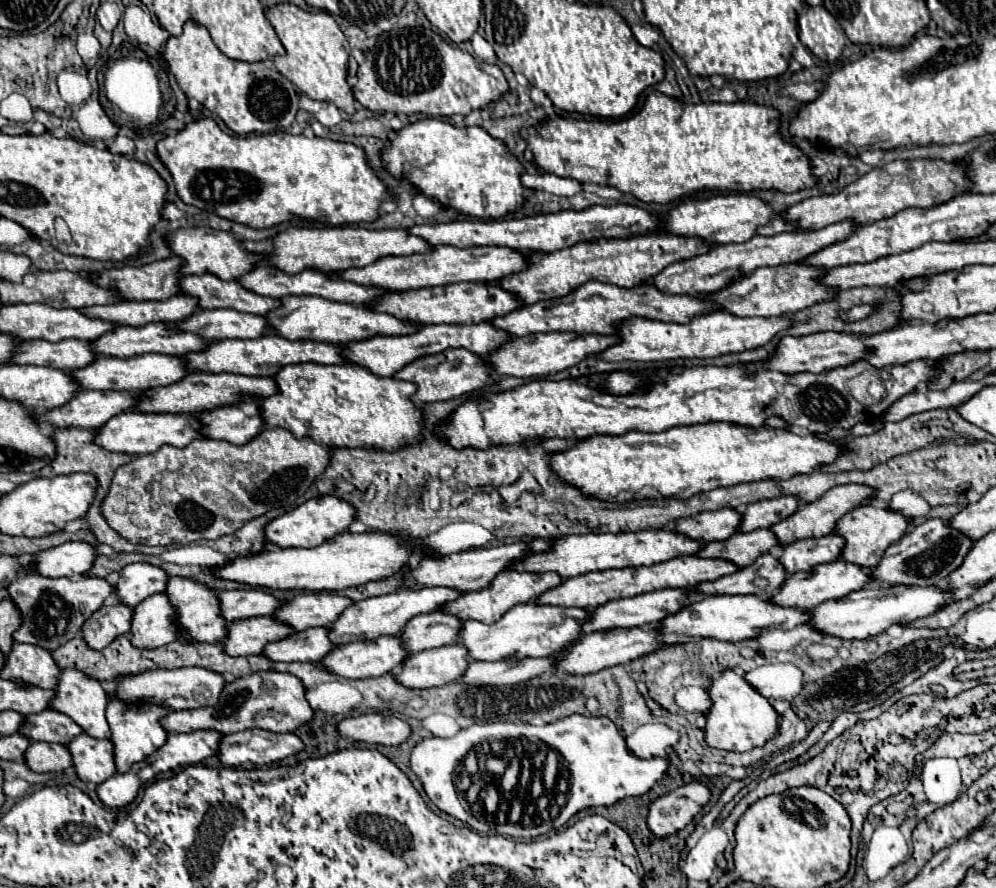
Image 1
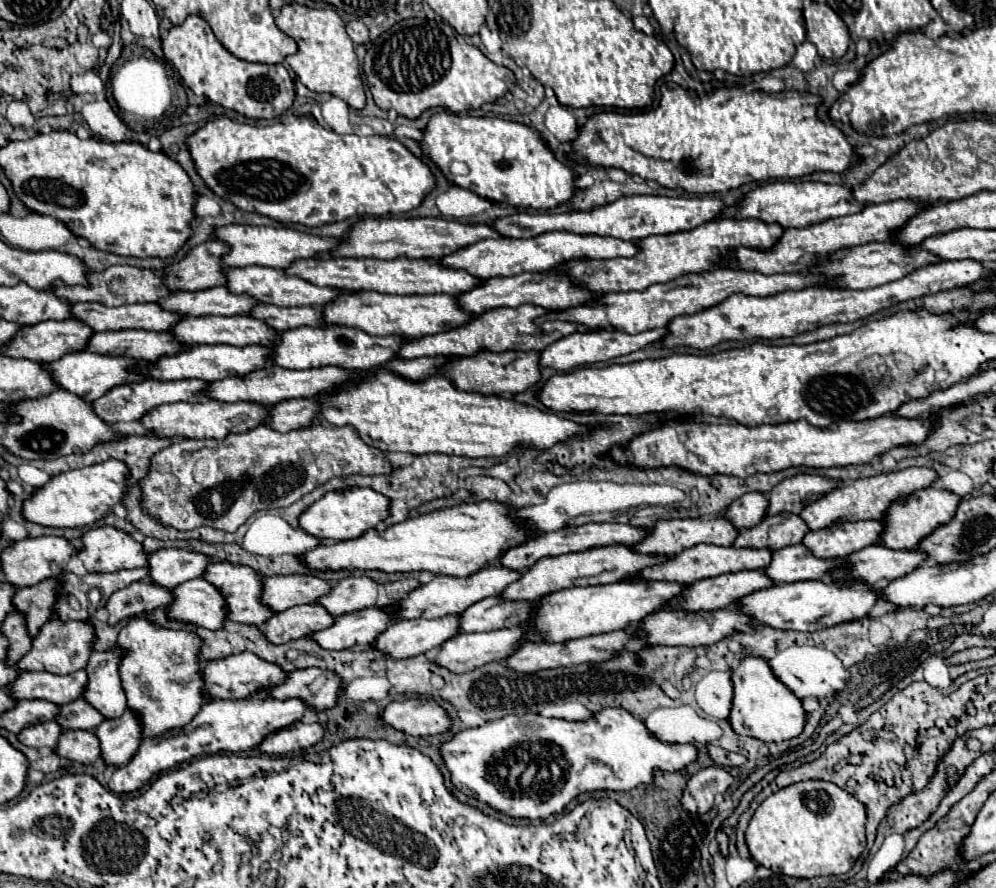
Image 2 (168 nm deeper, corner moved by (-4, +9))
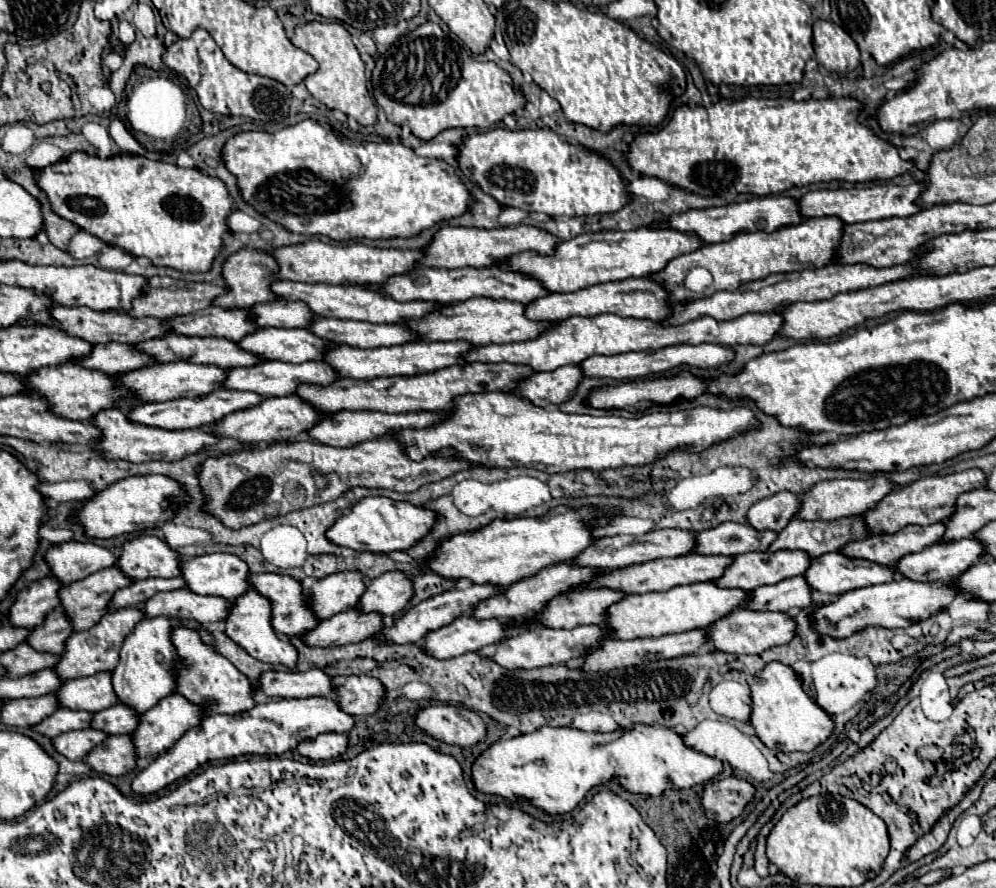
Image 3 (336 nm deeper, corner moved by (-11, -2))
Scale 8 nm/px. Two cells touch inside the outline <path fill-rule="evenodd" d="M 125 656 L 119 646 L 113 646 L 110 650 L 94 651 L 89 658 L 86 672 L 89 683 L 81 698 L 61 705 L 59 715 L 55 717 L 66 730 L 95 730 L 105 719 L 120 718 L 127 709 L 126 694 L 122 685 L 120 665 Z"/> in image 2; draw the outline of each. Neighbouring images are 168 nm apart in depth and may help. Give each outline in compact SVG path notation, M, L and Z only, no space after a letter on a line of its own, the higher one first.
M116 645L110 650L92 652L86 666L89 683L82 697L99 710L105 719L120 718L127 709L120 675L124 656L125 651Z
M81 697L69 704L61 705L59 715L54 720L57 720L66 730L94 731L105 721L105 716Z

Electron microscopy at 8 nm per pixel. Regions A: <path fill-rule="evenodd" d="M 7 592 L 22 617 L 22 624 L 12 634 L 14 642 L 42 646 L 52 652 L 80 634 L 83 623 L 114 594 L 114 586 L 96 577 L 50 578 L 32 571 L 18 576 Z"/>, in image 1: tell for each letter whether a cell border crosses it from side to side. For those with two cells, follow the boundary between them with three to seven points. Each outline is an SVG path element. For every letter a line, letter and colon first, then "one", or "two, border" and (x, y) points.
A: one

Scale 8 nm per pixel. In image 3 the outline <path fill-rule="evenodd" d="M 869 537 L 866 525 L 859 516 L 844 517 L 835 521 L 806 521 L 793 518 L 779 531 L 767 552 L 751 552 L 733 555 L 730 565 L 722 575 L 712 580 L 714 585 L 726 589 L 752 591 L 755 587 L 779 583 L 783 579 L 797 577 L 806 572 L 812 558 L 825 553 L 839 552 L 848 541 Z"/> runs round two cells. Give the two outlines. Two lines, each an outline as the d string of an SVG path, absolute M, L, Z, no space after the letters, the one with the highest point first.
M859 516L844 517L835 521L806 521L793 518L786 527L779 531L776 540L767 547L768 553L780 550L803 551L813 558L825 555L825 553L839 552L839 548L848 541L869 537L866 525Z
M780 550L774 553L768 552L751 552L741 555L733 555L730 565L724 569L722 575L712 580L714 585L726 589L739 589L741 591L752 591L755 587L762 585L772 585L779 583L783 579L797 577L806 572L806 568L810 565L812 556L803 551Z

